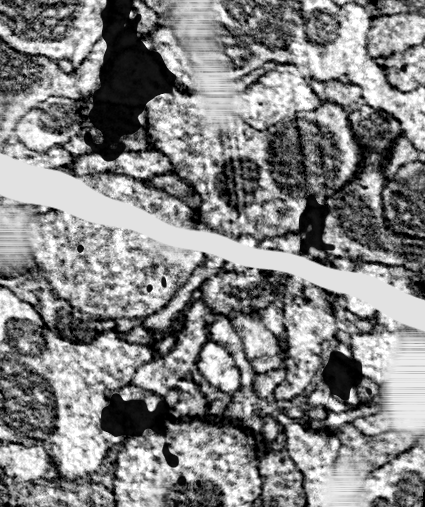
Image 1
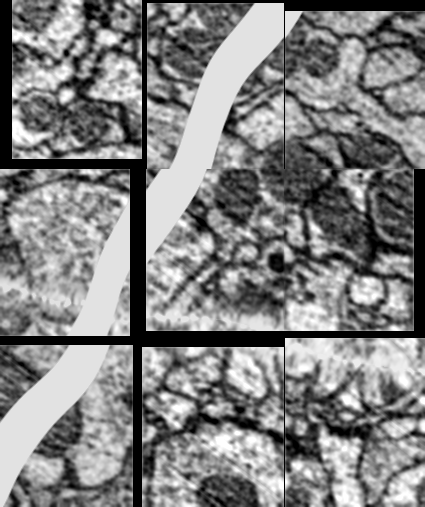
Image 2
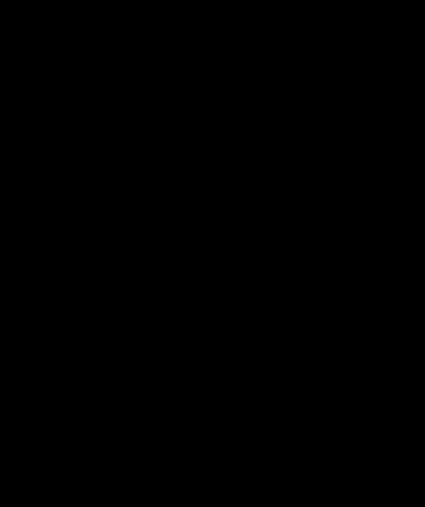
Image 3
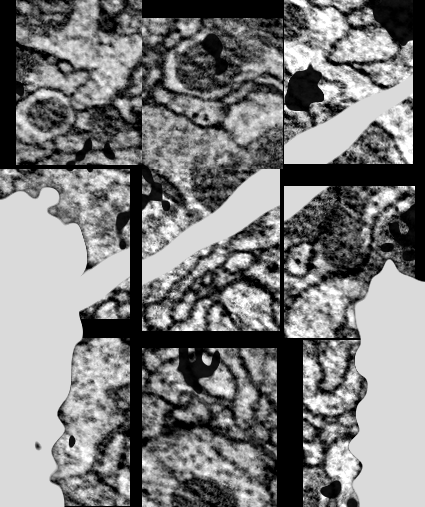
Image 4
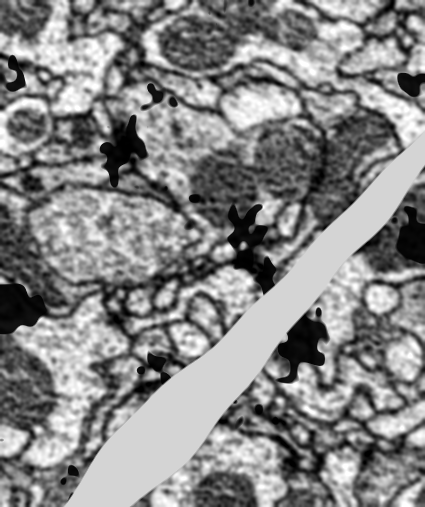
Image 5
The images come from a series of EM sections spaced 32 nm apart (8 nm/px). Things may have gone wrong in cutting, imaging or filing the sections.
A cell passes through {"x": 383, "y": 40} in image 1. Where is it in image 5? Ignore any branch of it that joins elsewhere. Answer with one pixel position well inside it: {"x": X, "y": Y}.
{"x": 381, "y": 53}

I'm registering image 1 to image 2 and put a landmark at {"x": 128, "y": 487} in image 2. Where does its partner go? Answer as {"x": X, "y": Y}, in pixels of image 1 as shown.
{"x": 103, "y": 487}

